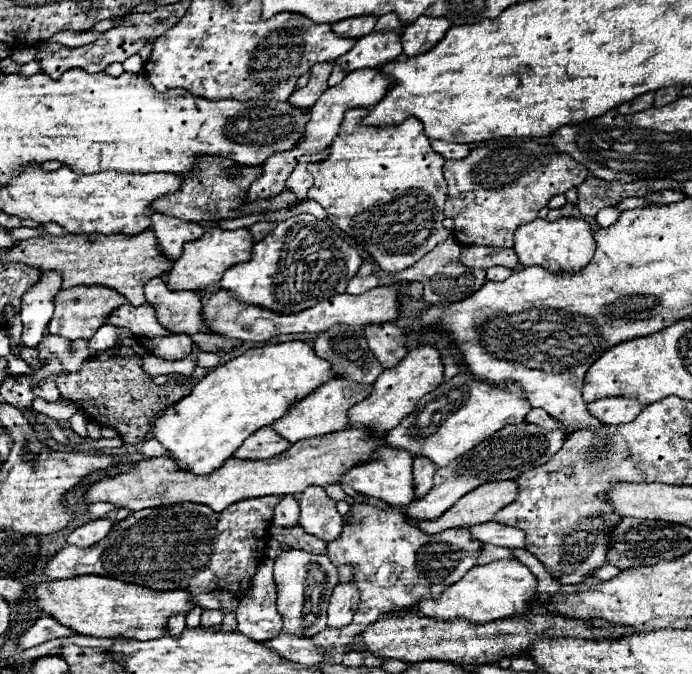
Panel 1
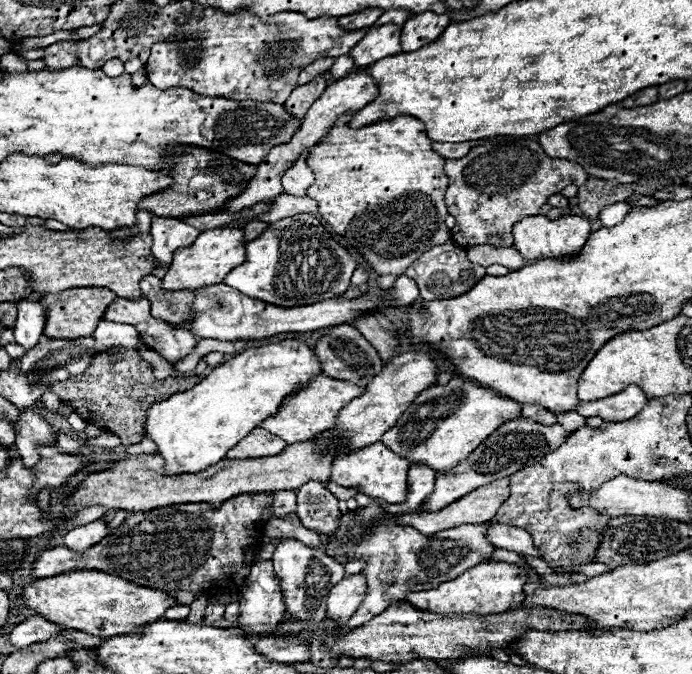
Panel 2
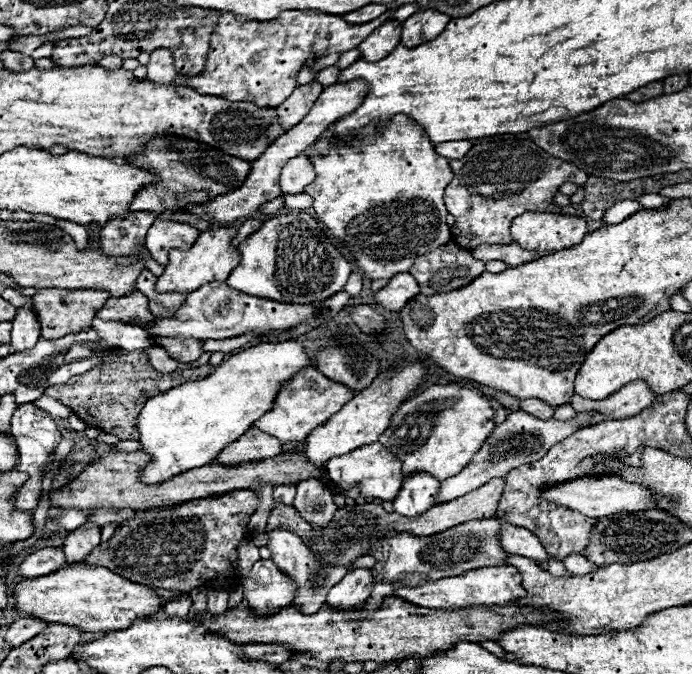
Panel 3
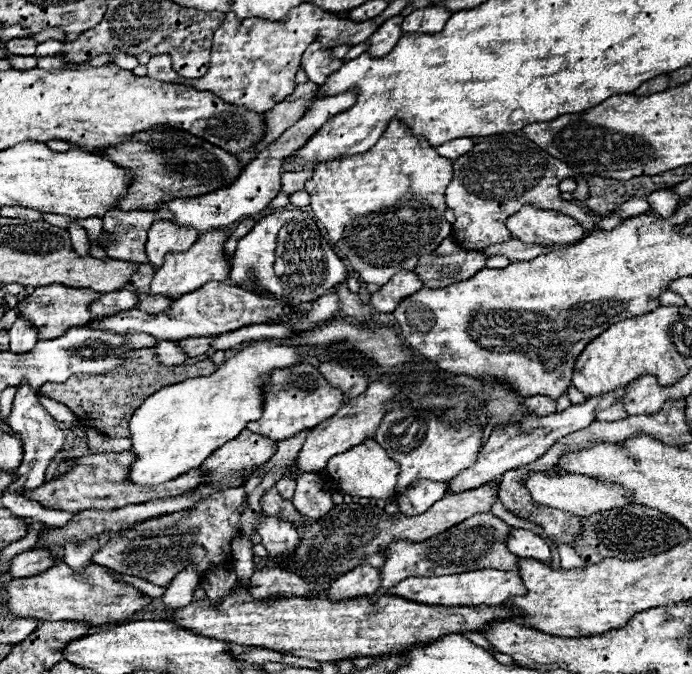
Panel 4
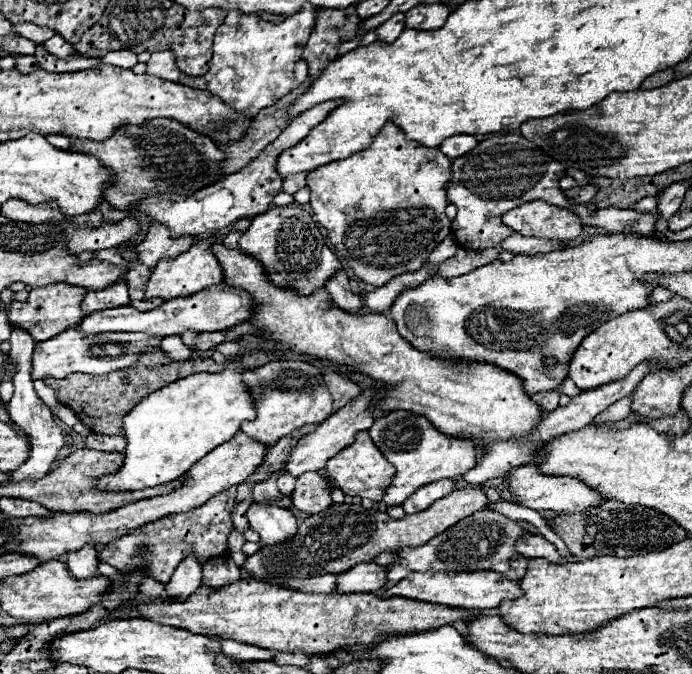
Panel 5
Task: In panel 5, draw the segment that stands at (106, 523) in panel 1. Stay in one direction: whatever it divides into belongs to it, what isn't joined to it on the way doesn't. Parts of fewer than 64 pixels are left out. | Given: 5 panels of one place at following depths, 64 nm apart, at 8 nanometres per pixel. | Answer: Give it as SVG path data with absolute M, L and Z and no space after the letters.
M86 544L84 548L80 548L80 552L70 552L66 564L68 564L68 570L72 572L72 576L78 580L88 580L88 578L94 578L100 574L96 550L92 544Z

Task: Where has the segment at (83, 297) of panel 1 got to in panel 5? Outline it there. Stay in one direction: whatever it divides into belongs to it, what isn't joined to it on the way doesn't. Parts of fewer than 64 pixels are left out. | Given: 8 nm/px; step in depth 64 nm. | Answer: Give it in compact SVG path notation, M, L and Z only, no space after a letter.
M50 284L50 286L42 286L42 288L32 288L26 302L18 302L18 300L10 302L8 322L10 322L10 326L20 328L20 330L28 332L30 336L34 336L34 340L38 340L38 342L48 340L48 338L76 326L80 316L86 316L80 308L84 294L86 294L86 288L68 286L68 284Z

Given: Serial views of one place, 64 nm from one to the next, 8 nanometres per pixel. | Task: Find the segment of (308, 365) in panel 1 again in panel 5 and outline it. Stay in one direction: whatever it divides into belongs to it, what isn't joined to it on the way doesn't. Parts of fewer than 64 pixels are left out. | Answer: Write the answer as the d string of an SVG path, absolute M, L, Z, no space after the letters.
M250 350L236 362L228 362L224 372L190 374L152 392L122 418L126 438L124 464L118 472L100 476L96 480L96 488L100 488L100 492L130 492L172 482L196 460L212 452L216 446L232 440L240 430L240 424L244 420L254 420L256 416L250 394L242 384L240 370L256 368L270 360L284 358L272 356L266 350Z

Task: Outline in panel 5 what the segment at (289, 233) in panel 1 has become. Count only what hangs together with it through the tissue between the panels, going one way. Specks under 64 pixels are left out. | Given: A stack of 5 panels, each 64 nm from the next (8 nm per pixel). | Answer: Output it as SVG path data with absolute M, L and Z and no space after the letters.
M272 206L264 214L254 216L250 228L240 236L238 248L260 260L276 286L290 286L300 294L322 288L332 274L342 268L338 258L326 246L312 216L306 210L292 206Z

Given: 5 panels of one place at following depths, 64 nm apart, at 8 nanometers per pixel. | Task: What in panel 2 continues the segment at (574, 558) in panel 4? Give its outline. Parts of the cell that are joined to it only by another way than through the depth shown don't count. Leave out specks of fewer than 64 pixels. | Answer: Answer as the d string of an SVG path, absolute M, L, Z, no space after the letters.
M588 563L577 568L578 573L583 574L589 578L599 576L600 574L609 572L610 570L612 570L611 567L602 563Z

